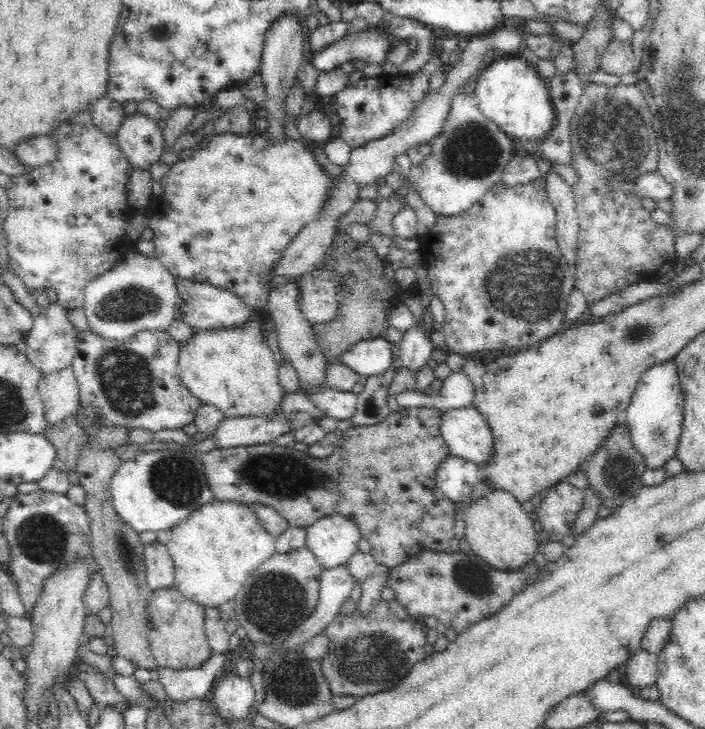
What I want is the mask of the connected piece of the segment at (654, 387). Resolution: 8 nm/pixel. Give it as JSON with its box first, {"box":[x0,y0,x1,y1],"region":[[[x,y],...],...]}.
{"box":[625,358,685,469],"region":[[[676,358],[652,366],[642,374],[626,410],[625,425],[634,448],[644,457],[647,469],[663,468],[668,460],[676,456],[682,432],[685,399],[674,360]]]}

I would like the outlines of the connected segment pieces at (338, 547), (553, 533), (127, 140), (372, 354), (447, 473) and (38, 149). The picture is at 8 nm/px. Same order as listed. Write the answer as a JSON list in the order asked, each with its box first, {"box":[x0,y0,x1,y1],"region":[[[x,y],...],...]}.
[{"box":[305,513,360,569],"region":[[[336,513],[319,518],[307,528],[305,545],[327,569],[346,563],[358,551],[360,538],[358,525]]]},{"box":[536,481,583,542],"region":[[[561,481],[546,490],[546,496],[536,508],[536,525],[550,541],[560,542],[583,506],[583,489]]]},{"box":[115,111,165,170],"region":[[[138,111],[131,116],[125,115],[115,139],[131,166],[142,170],[149,170],[150,165],[158,162],[165,144],[163,130],[160,130],[157,121]]]},{"box":[340,338,393,379],"region":[[[387,338],[362,340],[343,352],[340,361],[364,379],[384,375],[393,366],[393,351]]]},{"box":[435,455,481,503],"region":[[[448,455],[435,474],[436,486],[454,503],[466,500],[481,480],[479,466],[460,458]]]},{"box":[11,135,59,167],"region":[[[49,135],[34,136],[30,140],[22,140],[11,150],[18,162],[26,167],[40,166],[50,162],[59,154],[56,141]]]}]

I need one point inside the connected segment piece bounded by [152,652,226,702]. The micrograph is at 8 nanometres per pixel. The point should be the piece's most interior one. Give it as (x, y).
(182, 684)

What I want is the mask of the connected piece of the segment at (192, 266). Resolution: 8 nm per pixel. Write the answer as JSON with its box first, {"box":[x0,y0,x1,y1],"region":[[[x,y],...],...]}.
{"box":[144,132,331,313],"region":[[[226,132],[208,136],[203,142],[196,143],[191,149],[192,154],[190,157],[178,159],[175,164],[169,166],[166,176],[161,179],[161,194],[151,198],[149,207],[144,212],[148,216],[146,226],[153,232],[151,241],[154,242],[155,246],[154,257],[175,277],[192,279],[192,281],[199,283],[210,283],[229,290],[240,298],[248,310],[256,313],[260,308],[265,308],[266,300],[271,293],[268,274],[272,272],[274,264],[280,260],[282,252],[297,235],[297,232],[300,232],[306,224],[315,219],[316,215],[319,215],[319,210],[327,199],[327,190],[329,189],[331,177],[324,173],[321,165],[314,158],[312,151],[302,144],[302,141],[293,140],[289,137],[280,143],[272,144],[268,143],[266,136],[258,135],[255,132],[247,136]]]}

